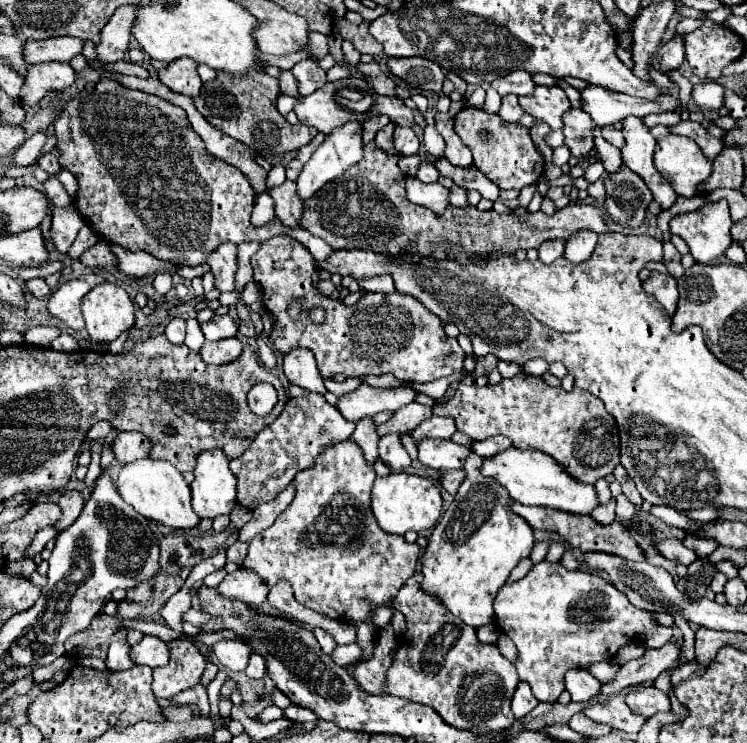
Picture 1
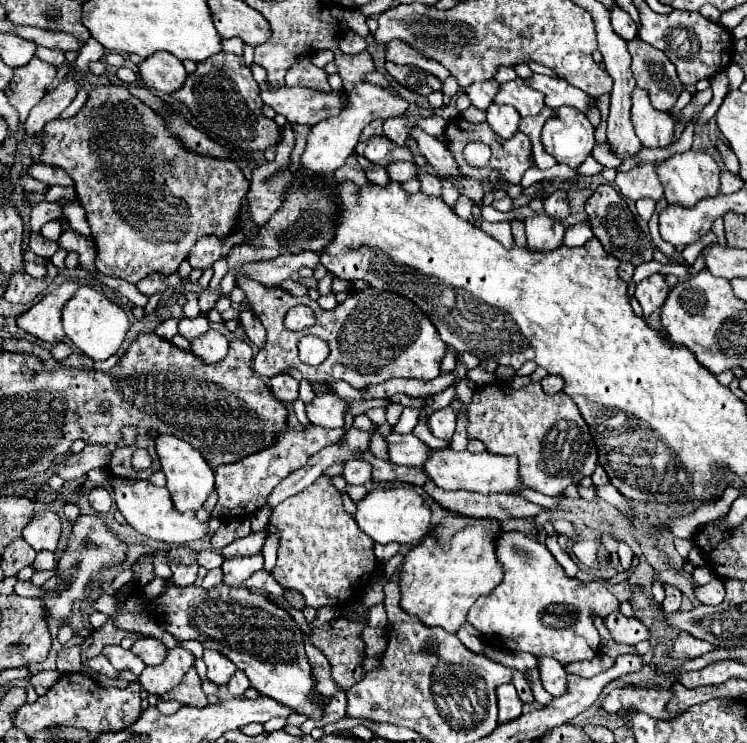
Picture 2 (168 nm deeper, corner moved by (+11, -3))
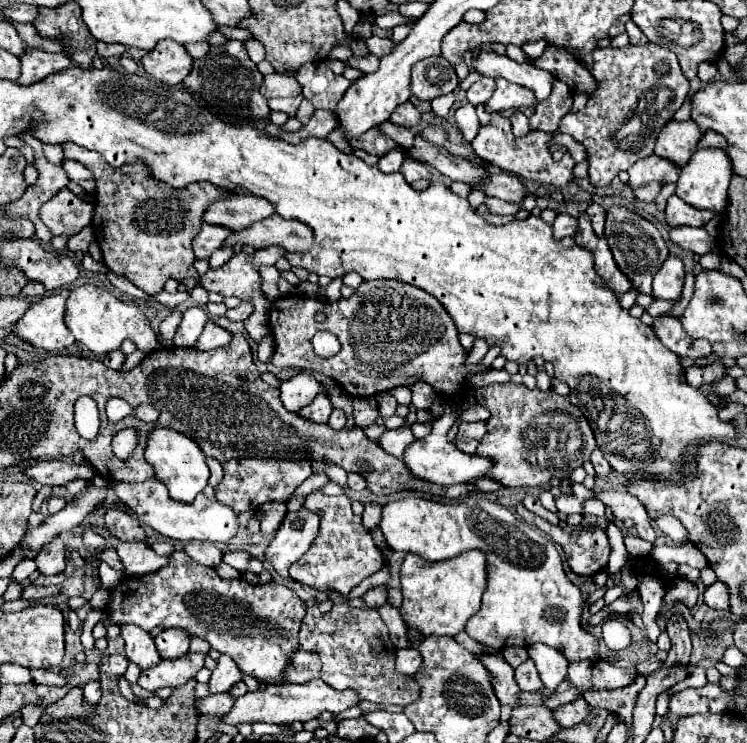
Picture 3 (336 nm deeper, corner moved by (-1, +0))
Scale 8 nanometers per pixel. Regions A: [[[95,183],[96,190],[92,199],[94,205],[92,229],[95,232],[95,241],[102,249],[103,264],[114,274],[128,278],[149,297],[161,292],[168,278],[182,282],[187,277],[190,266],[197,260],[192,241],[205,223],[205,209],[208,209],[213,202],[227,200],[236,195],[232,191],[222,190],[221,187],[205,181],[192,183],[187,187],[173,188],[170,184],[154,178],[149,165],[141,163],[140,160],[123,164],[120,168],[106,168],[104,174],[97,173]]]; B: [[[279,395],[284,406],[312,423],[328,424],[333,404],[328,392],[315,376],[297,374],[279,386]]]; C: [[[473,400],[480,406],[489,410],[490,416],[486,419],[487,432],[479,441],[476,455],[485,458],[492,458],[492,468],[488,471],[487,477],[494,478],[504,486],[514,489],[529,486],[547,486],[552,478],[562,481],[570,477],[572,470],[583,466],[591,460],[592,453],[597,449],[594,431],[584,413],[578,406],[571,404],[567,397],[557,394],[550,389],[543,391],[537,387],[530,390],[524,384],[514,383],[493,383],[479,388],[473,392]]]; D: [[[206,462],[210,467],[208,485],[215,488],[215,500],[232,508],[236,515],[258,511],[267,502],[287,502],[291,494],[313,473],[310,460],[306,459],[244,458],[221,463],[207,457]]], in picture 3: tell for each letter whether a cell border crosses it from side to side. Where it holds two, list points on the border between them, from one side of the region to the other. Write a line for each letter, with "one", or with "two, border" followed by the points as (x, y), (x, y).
A: one
B: two, border (325, 392), (320, 392), (298, 412)
C: one
D: two, border (222, 463), (223, 477), (214, 487)

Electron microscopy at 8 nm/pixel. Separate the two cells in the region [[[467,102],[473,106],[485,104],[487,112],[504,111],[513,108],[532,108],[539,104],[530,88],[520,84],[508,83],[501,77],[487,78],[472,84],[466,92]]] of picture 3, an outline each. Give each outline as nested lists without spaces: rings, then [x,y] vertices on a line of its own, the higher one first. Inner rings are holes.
[[[484,77],[480,81],[472,84],[466,92],[467,102],[473,106],[477,104],[485,104],[489,97],[492,97],[493,89],[495,89],[496,80],[493,78]]]
[[[495,78],[496,86],[493,89],[492,97],[485,103],[487,112],[504,111],[513,108],[532,108],[539,104],[536,95],[530,88],[520,84],[508,83],[508,80]]]

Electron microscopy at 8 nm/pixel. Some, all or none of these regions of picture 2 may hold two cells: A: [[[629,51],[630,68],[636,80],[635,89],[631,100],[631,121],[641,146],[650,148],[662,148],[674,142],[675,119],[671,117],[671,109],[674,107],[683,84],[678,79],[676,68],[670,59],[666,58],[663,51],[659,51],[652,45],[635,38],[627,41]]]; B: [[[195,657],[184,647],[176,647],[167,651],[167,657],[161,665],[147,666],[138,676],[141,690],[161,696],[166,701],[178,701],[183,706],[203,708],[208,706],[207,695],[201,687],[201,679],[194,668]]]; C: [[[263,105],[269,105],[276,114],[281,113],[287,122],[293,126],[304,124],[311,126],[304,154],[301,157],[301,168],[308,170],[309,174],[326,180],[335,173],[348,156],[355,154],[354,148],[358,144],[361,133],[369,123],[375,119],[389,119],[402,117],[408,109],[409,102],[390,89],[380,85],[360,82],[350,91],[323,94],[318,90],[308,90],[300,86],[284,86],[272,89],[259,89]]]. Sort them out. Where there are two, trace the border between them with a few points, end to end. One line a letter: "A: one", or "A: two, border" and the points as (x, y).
A: two, border (635, 88), (639, 87), (657, 110), (669, 113)
B: two, border (193, 666), (177, 684), (161, 696)
C: two, border (345, 92), (344, 105), (338, 112), (321, 119), (311, 126)

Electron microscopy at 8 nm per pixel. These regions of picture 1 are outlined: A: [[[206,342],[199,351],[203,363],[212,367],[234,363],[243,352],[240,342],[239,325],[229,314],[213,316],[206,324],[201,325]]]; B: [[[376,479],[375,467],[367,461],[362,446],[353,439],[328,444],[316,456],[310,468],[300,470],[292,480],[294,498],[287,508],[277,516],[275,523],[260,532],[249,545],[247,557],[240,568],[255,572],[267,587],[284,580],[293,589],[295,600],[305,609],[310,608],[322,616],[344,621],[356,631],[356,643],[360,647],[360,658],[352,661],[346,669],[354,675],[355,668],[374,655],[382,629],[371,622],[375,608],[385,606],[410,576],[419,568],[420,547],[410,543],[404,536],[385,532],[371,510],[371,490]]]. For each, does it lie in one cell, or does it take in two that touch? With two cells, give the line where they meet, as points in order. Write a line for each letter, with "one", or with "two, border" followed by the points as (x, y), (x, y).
A: two, border (237, 338), (221, 339), (206, 341)
B: one

